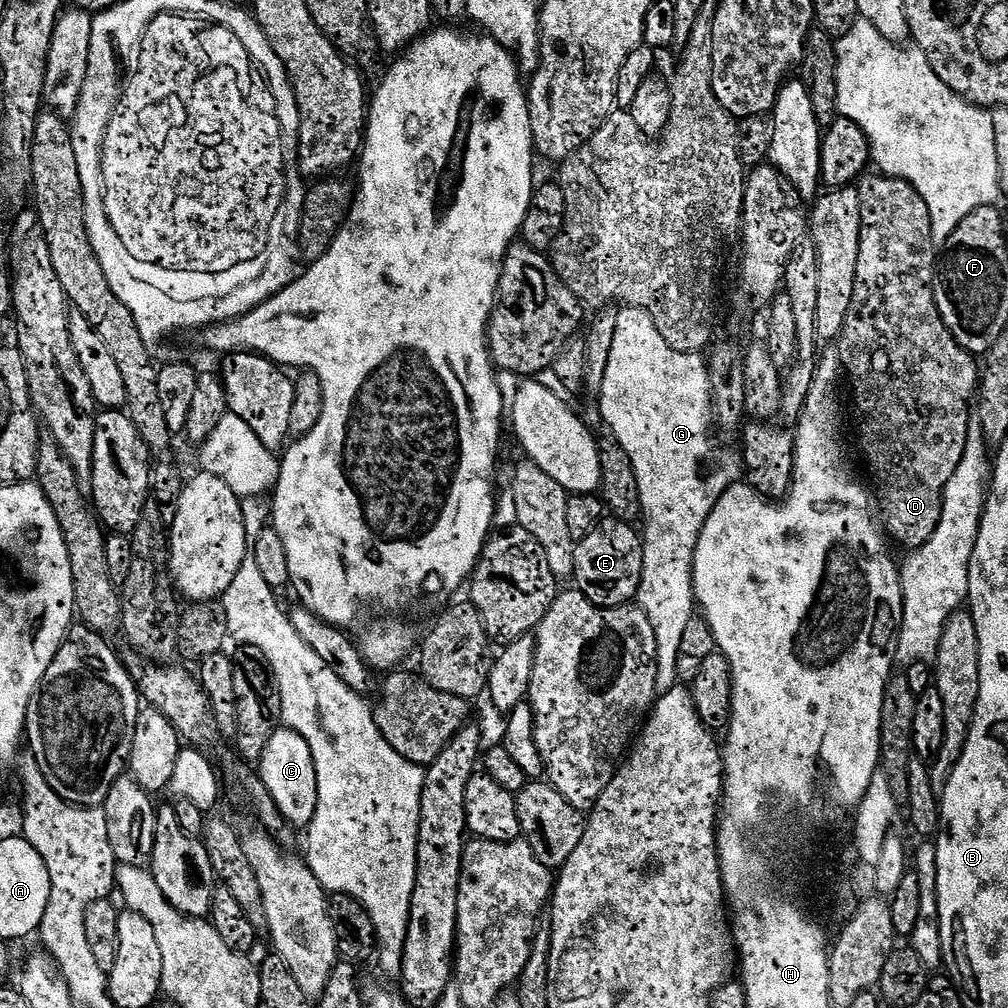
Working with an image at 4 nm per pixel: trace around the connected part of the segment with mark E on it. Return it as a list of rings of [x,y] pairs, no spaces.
[[[608,518],[583,537],[579,545],[575,545],[575,575],[580,576],[585,596],[590,598],[599,608],[619,608],[628,606],[637,599],[643,582],[644,543],[641,533],[632,529],[631,523],[615,518]]]

